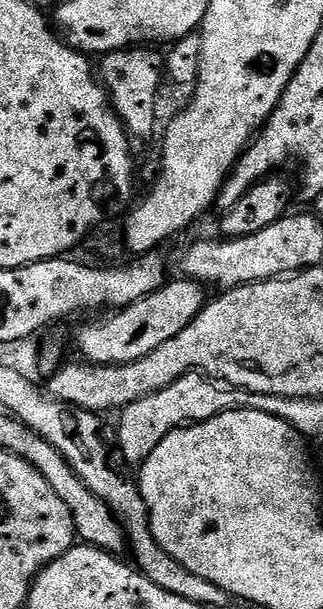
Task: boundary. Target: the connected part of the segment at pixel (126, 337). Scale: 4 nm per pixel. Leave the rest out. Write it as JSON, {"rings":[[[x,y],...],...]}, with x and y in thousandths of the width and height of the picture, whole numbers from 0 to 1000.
{"rings":[[[526,460],[455,491],[328,519],[328,527],[263,535],[238,550],[238,567],[263,585],[254,588],[294,599],[406,599],[505,570],[517,557],[542,557],[641,499],[638,470],[616,461],[557,460]]]}

